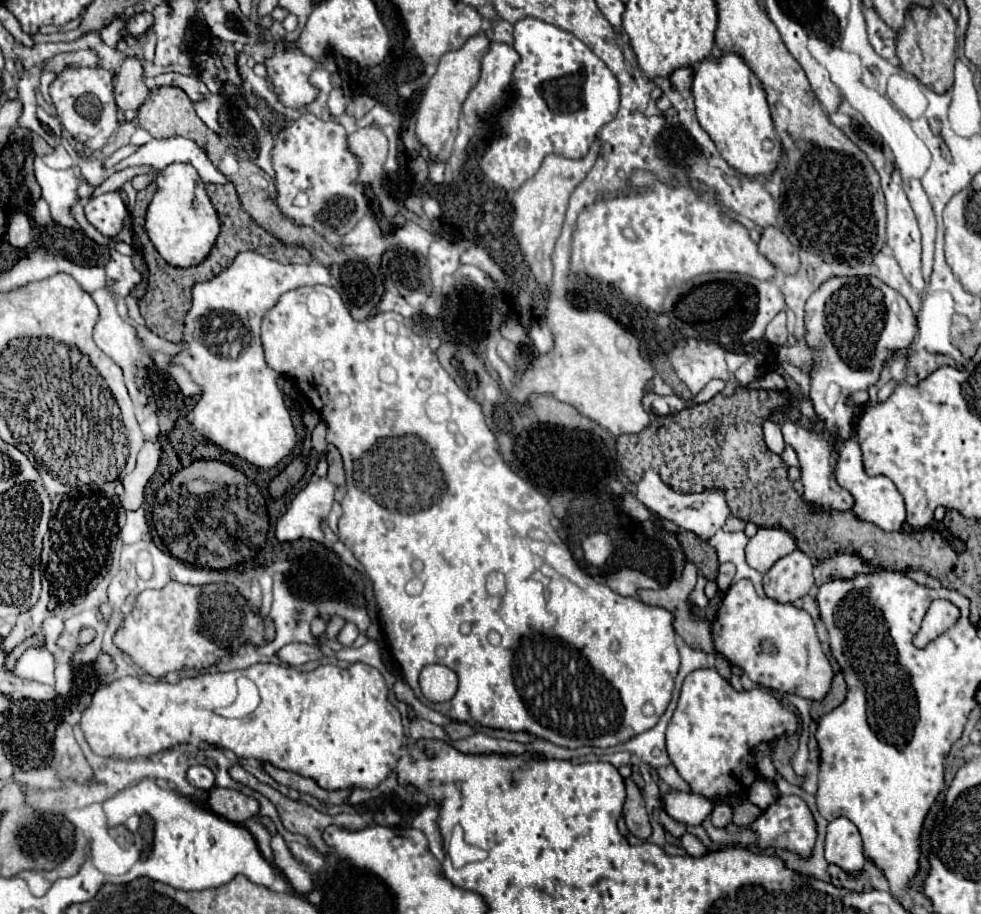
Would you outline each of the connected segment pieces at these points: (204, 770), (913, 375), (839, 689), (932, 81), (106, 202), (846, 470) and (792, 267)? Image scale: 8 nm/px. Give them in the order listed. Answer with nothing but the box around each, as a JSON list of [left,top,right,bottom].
[[188,766,214,790],[906,350,960,386],[812,672,846,720],[896,2,956,94],[84,192,128,236],[836,438,906,530],[758,226,800,274]]

